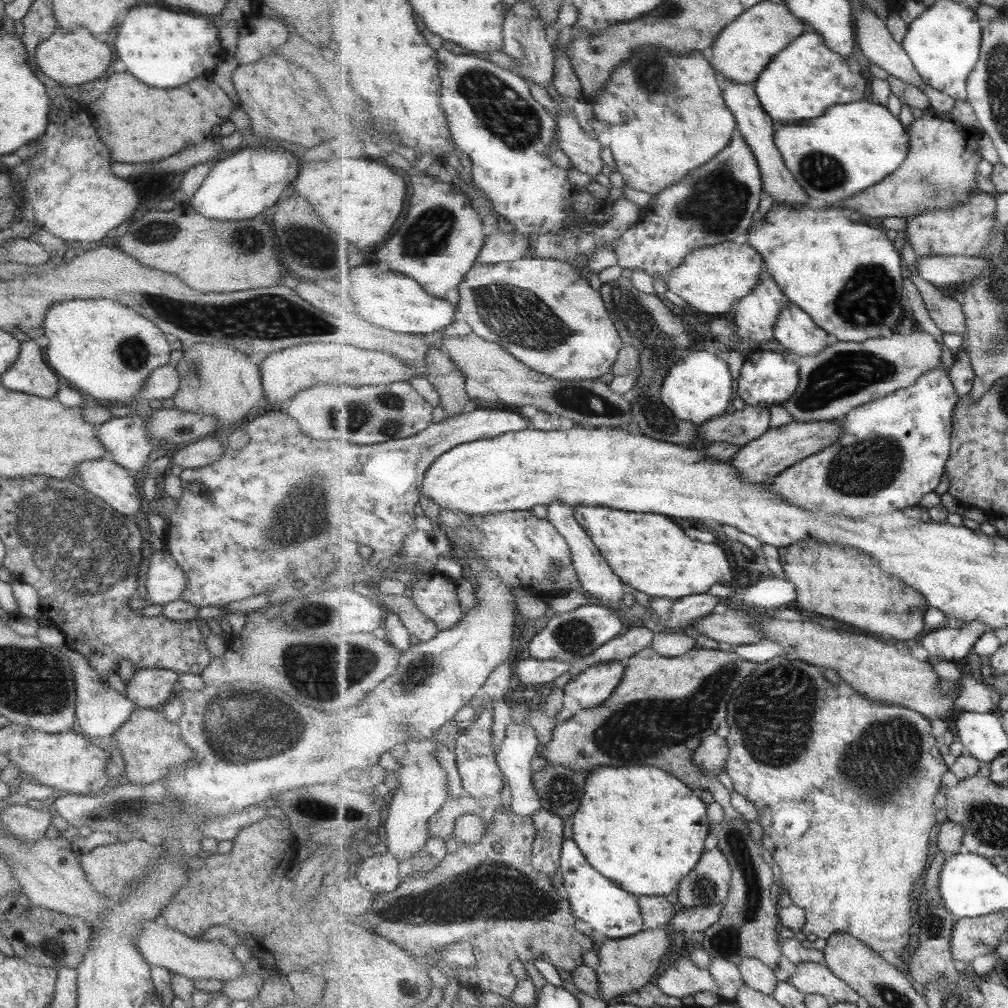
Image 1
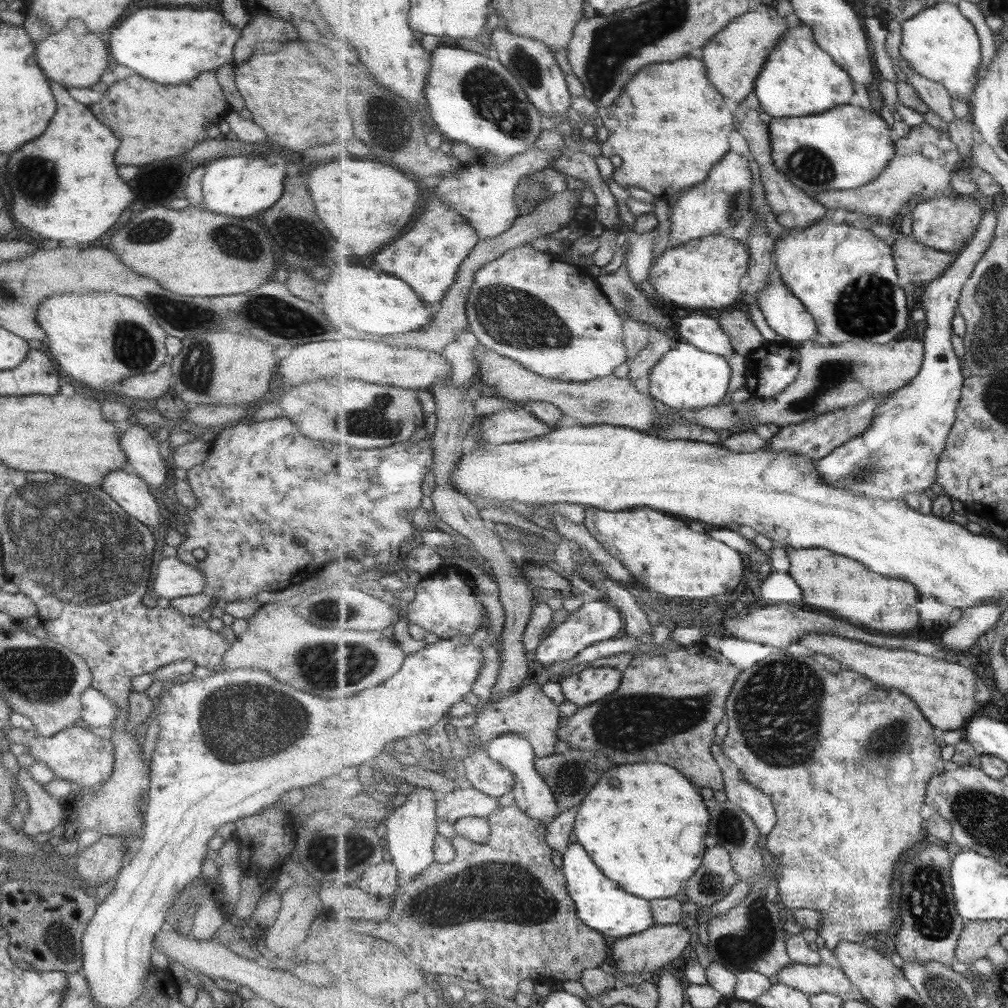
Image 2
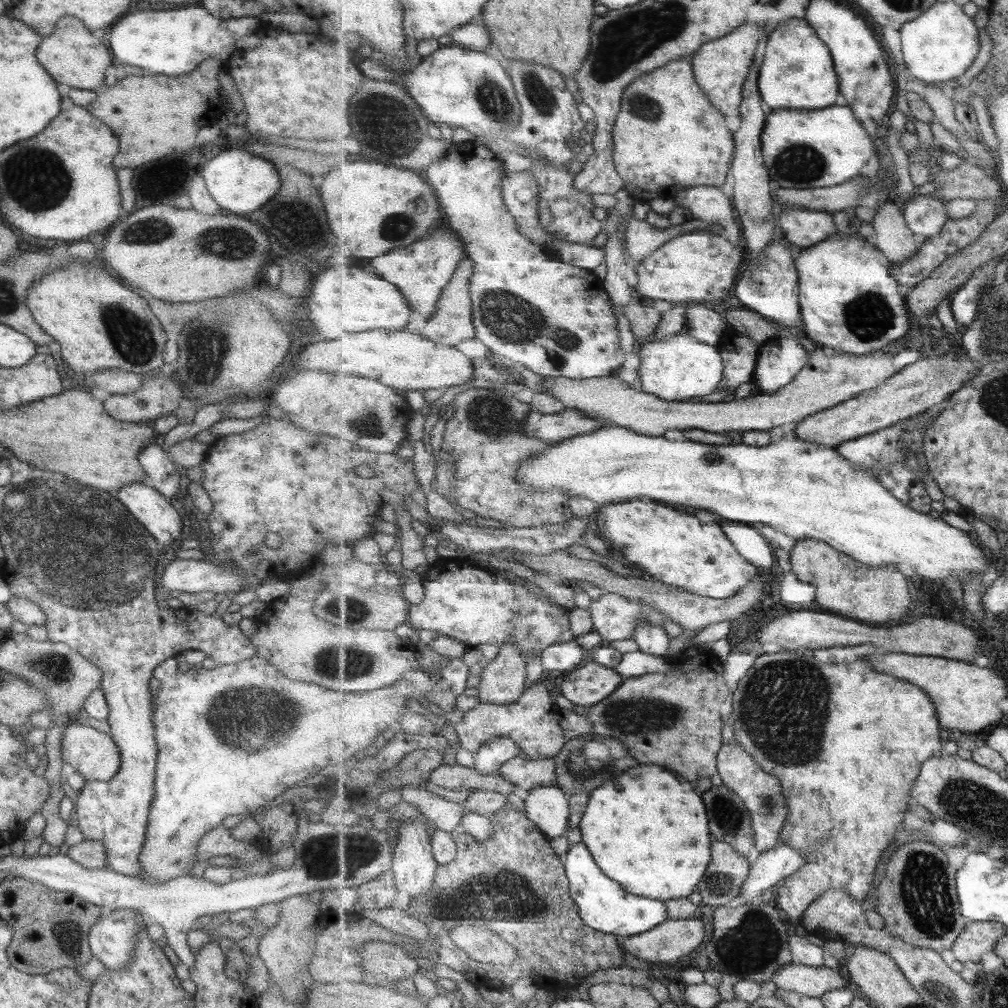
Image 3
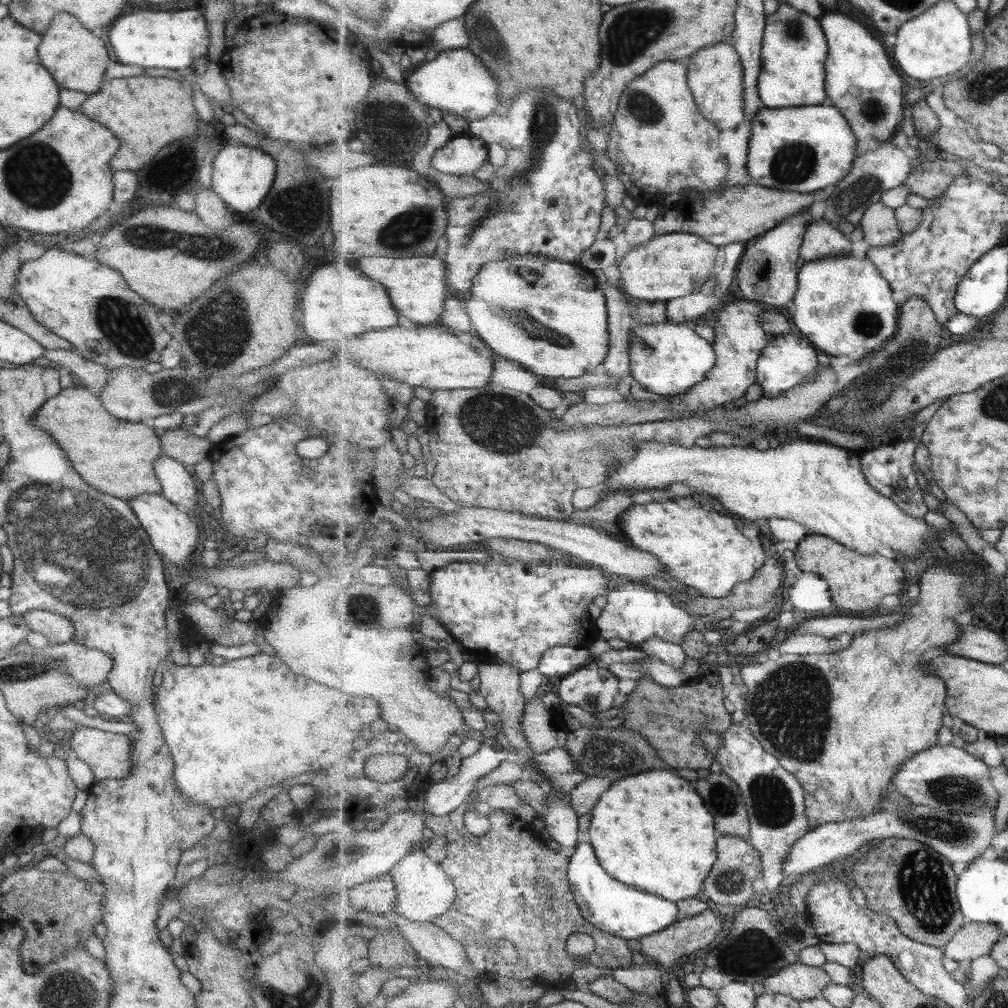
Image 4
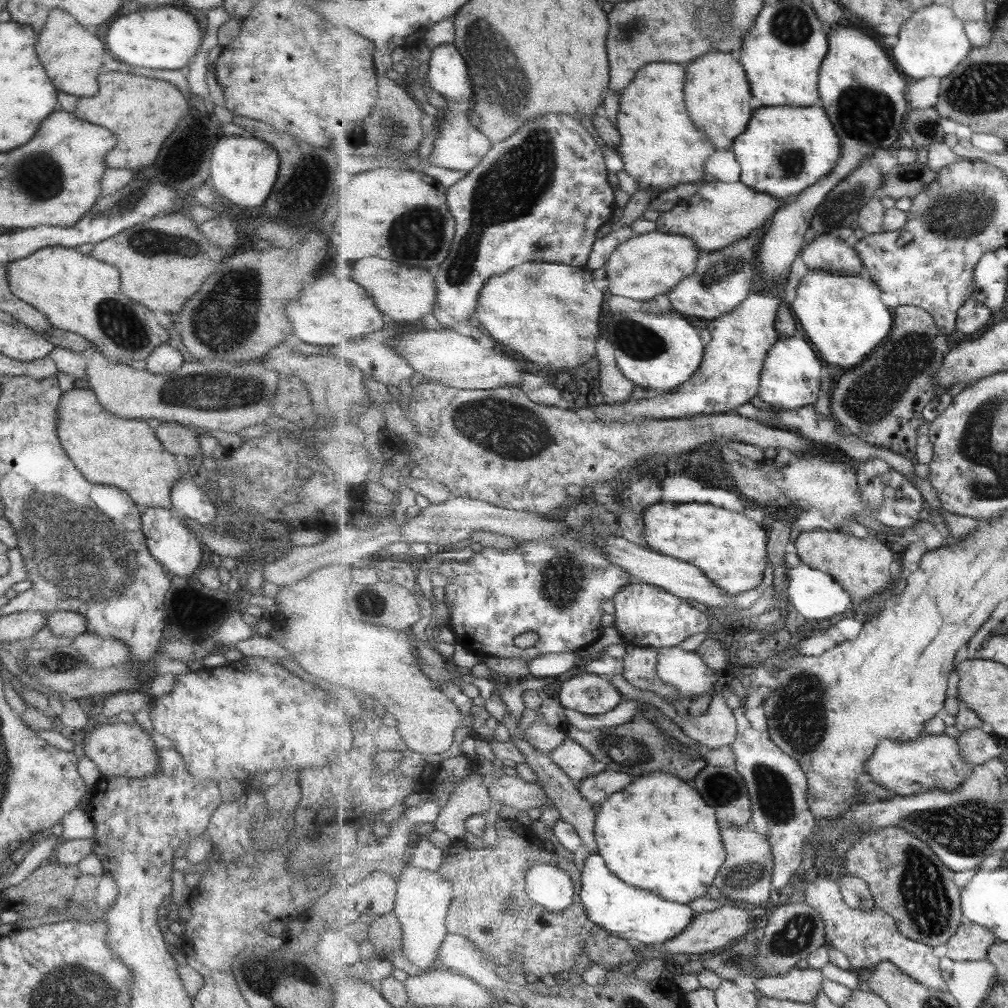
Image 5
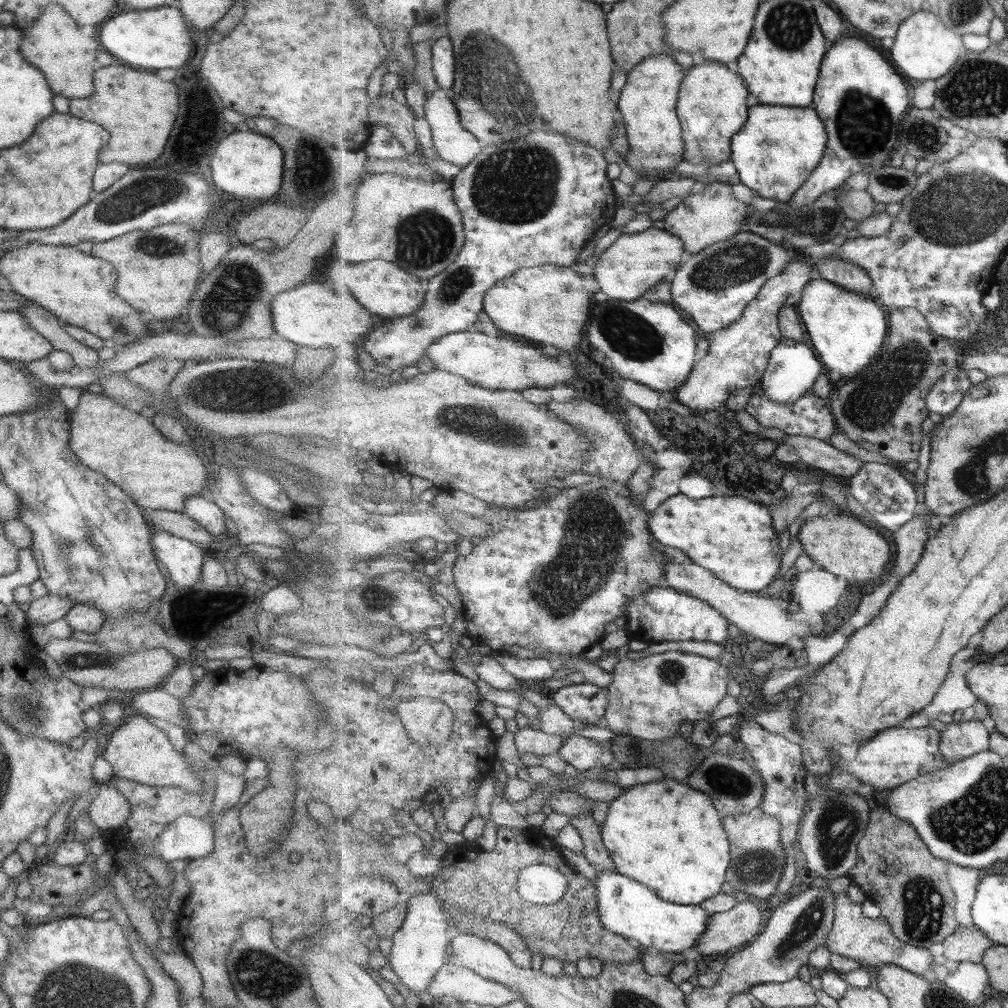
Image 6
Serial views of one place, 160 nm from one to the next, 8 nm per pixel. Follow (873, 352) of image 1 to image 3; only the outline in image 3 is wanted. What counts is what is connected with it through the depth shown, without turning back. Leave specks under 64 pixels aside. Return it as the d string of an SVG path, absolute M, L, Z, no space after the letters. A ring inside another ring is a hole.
M817 345L815 350L810 352L809 362L795 380L780 388L775 394L759 392L742 399L728 398L718 403L661 400L656 394L649 394L642 389L639 391L632 389L629 383L615 375L587 380L545 375L540 375L540 378L544 391L561 400L567 409L580 410L609 426L625 427L642 435L657 437L663 436L667 430L684 432L689 429L701 429L719 434L742 433L747 430L765 432L777 426L788 430L793 424L800 423L812 414L833 408L855 398L859 393L881 386L899 371L893 357L887 355L835 352L829 357L823 352L821 345Z

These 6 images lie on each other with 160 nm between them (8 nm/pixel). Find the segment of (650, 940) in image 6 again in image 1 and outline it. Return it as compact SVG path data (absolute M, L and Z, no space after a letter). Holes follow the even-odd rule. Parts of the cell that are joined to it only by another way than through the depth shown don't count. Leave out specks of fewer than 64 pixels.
M565 839L560 858L560 871L564 879L562 891L572 902L576 918L587 922L608 939L630 938L643 931L644 918L637 896L620 887L613 879L595 870L574 839Z

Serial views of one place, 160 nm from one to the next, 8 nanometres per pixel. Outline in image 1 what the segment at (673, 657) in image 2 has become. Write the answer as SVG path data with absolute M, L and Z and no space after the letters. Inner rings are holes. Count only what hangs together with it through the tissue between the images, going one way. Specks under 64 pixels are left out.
M653 647L637 652L629 659L628 675L624 677L617 691L602 706L581 709L570 719L557 723L552 741L545 745L541 757L548 764L566 766L571 770L587 772L599 766L657 766L669 770L669 774L681 778L694 790L708 790L726 812L726 820L746 820L731 804L731 792L718 781L716 776L708 776L696 765L695 754L704 738L719 730L721 722L728 720L728 704L739 686L755 672L759 662L751 662L733 651L695 647L680 657L666 657Z

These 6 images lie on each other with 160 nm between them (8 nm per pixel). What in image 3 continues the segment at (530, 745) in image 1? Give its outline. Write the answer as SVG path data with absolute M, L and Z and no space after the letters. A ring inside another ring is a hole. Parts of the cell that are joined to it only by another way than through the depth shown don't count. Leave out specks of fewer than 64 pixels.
M511 737L493 738L479 749L475 770L484 775L497 774L503 764L523 753L521 749ZM557 786L534 788L524 806L527 818L550 839L565 836L570 819L570 797L563 789Z

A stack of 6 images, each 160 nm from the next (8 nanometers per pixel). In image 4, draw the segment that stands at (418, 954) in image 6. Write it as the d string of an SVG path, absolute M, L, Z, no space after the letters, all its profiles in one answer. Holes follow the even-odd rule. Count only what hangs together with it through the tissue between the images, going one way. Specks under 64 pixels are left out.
M425 849L409 851L392 868L391 877L398 892L398 901L394 909L415 922L433 922L435 917L447 912L457 898L457 889L452 878Z

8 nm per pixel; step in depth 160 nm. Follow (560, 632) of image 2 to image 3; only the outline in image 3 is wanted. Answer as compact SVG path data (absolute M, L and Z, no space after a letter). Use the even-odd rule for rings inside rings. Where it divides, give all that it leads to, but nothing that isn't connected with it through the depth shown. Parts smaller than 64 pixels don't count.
M616 592L601 594L589 605L588 611L594 629L607 641L632 638L641 623L661 626L661 622L669 620L643 601L633 601ZM575 639L558 642L542 650L541 658L546 670L573 671L575 666L583 660L581 646Z

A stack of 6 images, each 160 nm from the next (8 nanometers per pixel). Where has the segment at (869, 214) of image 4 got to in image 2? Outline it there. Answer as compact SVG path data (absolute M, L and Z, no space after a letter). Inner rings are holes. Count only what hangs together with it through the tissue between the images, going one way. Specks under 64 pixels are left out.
M897 227L893 228L893 235L888 241L896 256L901 286L909 292L909 304L913 308L913 302L921 297L913 292L919 290L920 286L941 278L954 264L957 254L941 252L925 246L917 242L914 235L906 236Z

